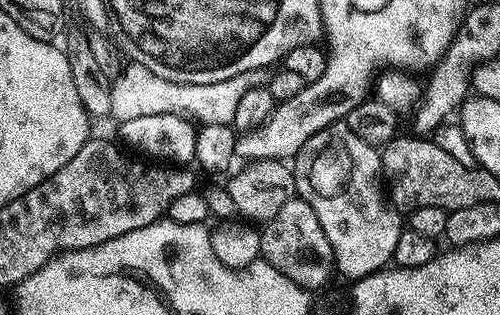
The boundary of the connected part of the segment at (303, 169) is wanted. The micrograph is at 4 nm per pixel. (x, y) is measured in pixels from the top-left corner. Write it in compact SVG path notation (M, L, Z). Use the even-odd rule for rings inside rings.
M345 121L334 122L328 128L316 132L316 136L312 136L312 140L308 140L303 144L300 152L295 154L292 159L292 169L294 171L294 188L297 197L302 198L308 203L312 208L312 212L316 212L316 216L320 220L320 228L324 228L324 236L328 236L328 244L332 244L332 248L334 249L334 264L339 275L343 274L344 277L350 278L349 280L357 280L391 265L394 253L396 252L396 240L400 240L400 232L404 228L404 218L391 205L387 195L384 193L382 155L379 147L373 146L372 144L364 144L364 140L360 140L360 136L356 136L356 132L352 132L352 128L348 128Z

